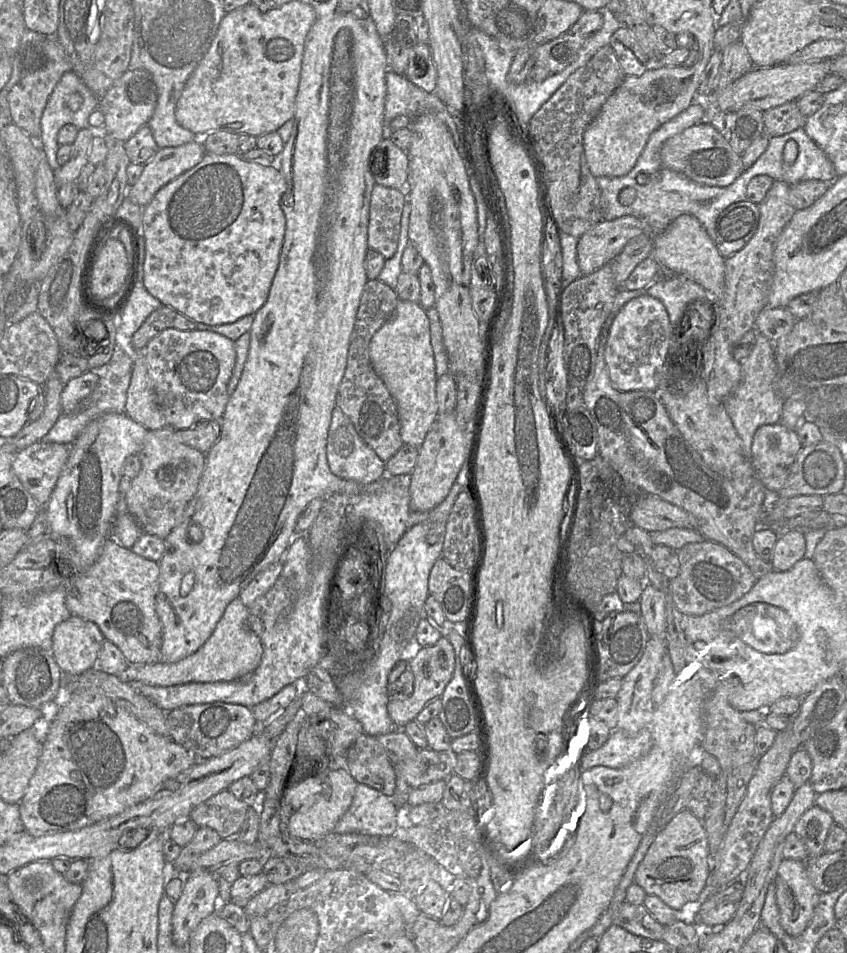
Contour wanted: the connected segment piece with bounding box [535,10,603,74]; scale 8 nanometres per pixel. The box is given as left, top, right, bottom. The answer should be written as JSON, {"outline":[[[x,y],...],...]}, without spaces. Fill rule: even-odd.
{"outline":[[[584,11],[578,21],[564,34],[535,49],[536,64],[548,69],[551,74],[563,71],[577,57],[587,39],[603,25],[599,11]]]}

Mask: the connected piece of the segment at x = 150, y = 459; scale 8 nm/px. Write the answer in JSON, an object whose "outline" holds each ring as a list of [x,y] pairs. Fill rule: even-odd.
{"outline":[[[165,427],[148,431],[138,456],[141,470],[132,479],[126,494],[128,511],[143,533],[166,539],[181,523],[185,509],[198,489],[206,454],[183,444],[177,439],[175,430]]]}

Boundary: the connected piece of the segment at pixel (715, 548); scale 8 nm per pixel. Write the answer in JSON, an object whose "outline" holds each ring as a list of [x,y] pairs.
{"outline":[[[709,540],[690,543],[678,550],[678,553],[680,572],[676,578],[669,580],[675,604],[686,616],[701,616],[709,611],[729,605],[746,595],[759,580],[738,556],[719,543]]]}

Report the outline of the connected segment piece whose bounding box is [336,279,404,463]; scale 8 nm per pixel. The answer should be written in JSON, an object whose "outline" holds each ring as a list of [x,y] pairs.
{"outline":[[[378,279],[367,280],[350,337],[346,370],[336,396],[336,406],[349,418],[359,436],[384,463],[393,457],[404,443],[395,401],[372,367],[369,344],[373,335],[392,317],[399,300],[395,289]]]}

